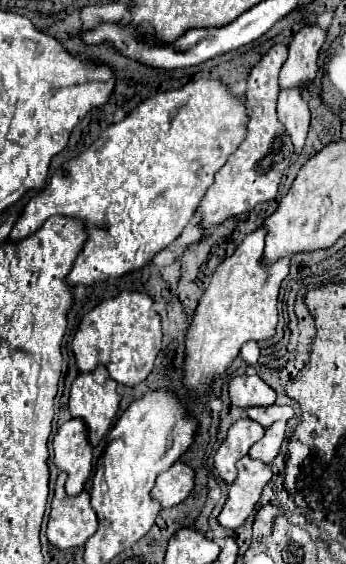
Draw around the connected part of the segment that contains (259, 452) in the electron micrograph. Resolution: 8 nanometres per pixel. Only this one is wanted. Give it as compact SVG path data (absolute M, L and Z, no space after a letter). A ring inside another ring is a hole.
M285 422L271 424L265 430L265 436L251 446L249 456L251 458L257 458L257 460L261 460L265 464L271 464L273 458L279 454L279 448L281 448L283 438L285 438Z

